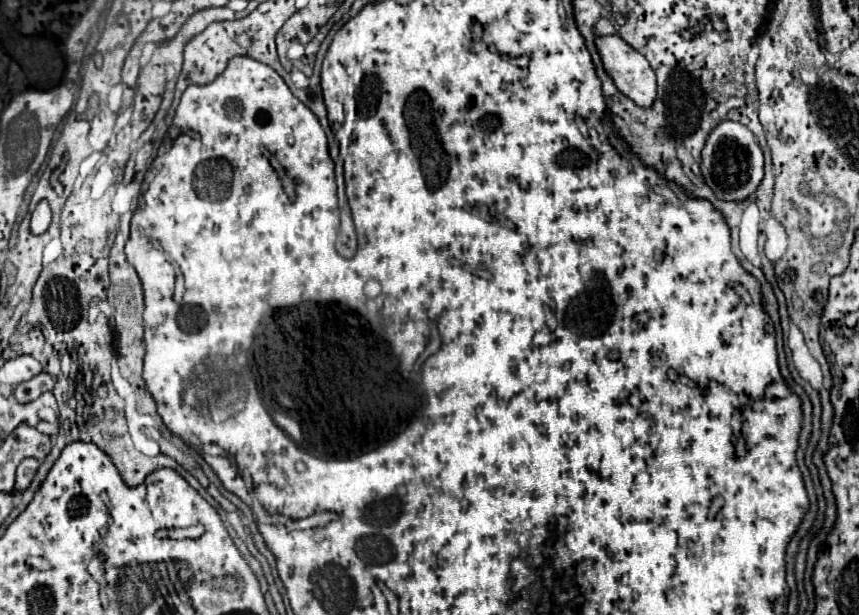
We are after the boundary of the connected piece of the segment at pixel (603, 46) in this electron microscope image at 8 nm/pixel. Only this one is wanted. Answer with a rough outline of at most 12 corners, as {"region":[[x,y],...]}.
{"region":[[619,34],[595,46],[617,90],[649,108],[657,83],[647,58]]}

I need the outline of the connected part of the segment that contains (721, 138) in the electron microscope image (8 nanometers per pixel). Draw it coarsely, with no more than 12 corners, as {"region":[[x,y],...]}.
{"region":[[717,124],[701,174],[719,200],[743,202],[763,180],[753,132]]}

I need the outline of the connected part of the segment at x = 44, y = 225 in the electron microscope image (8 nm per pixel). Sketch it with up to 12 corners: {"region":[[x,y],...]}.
{"region":[[39,202],[31,214],[31,234],[47,232],[51,210]]}

